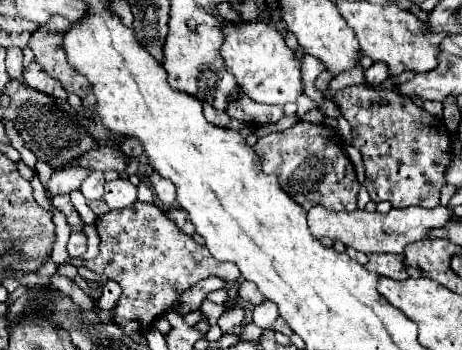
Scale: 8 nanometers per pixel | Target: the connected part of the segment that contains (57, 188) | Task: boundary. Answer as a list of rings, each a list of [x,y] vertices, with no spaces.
[[[68,166],[68,168],[62,168],[62,170],[54,172],[52,178],[50,178],[50,182],[48,182],[50,194],[56,196],[56,194],[70,194],[72,190],[80,190],[82,180],[90,172],[92,170],[86,170],[84,166]]]

